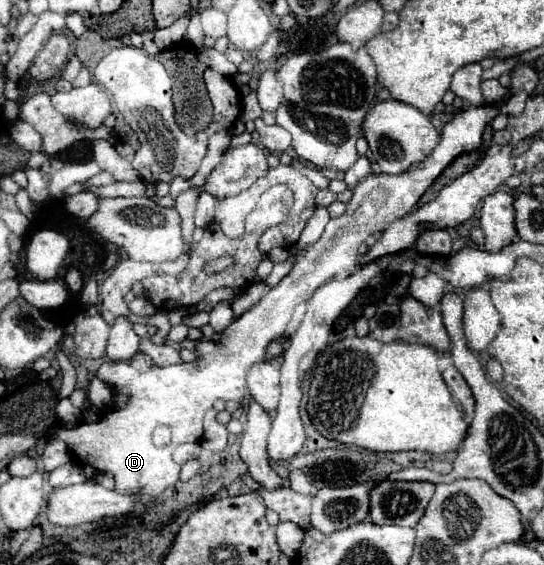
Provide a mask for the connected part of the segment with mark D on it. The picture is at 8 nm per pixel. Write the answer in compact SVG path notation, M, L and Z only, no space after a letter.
M503 100L497 102L497 104L475 106L475 108L467 108L467 110L459 112L451 122L447 122L443 126L441 142L429 154L429 158L425 158L425 162L417 162L417 166L411 166L409 170L405 170L405 174L369 174L369 176L365 176L353 188L353 198L349 200L345 214L339 216L339 218L329 220L329 224L325 226L323 236L313 246L307 248L307 252L297 260L293 270L275 288L271 288L261 298L261 302L257 302L239 320L231 322L223 330L223 336L221 336L219 342L205 342L205 340L197 342L197 354L199 354L197 364L179 364L179 366L165 366L165 368L151 366L151 368L139 372L129 362L103 362L101 368L95 374L113 388L115 408L111 412L107 412L95 424L85 424L83 422L83 424L79 424L75 428L65 428L63 424L53 424L47 430L47 438L49 440L51 438L63 440L83 466L91 464L99 472L111 472L115 476L115 490L117 492L121 492L121 494L141 494L141 502L137 502L137 504L153 502L163 490L171 488L179 480L179 470L173 470L173 460L171 460L171 452L175 450L175 446L185 444L185 442L199 442L201 440L201 436L203 436L203 416L213 406L213 402L217 398L221 398L221 400L245 400L245 396L249 392L247 382L245 382L245 374L247 374L249 366L253 366L253 362L261 362L265 358L265 346L271 340L275 340L277 336L283 334L287 322L291 320L293 308L299 302L307 302L313 296L313 292L319 286L323 286L325 282L329 282L333 278L345 278L345 274L353 274L353 270L357 270L357 264L359 264L359 260L355 260L355 254L357 254L361 242L365 242L367 236L371 236L375 232L383 232L391 222L403 218L405 214L411 214L415 204L423 196L423 192L435 182L435 178L457 156L473 152L473 150L477 150L481 146L483 128L487 126L489 120L493 120L501 112L501 108L503 108Z

